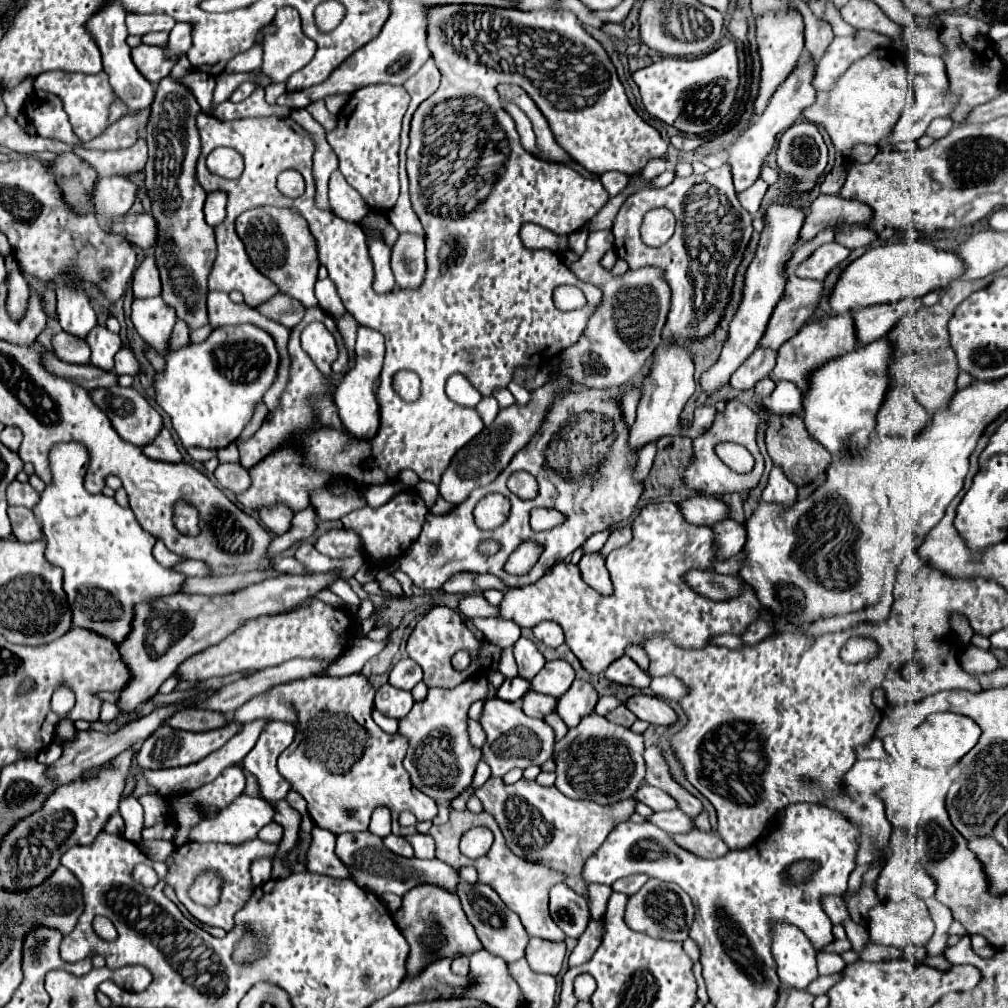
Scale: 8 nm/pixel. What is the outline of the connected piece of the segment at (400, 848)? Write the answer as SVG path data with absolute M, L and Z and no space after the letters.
M388 835L384 837L384 845L392 851L392 853L398 853L398 855L404 855L404 857L414 857L414 849L410 847L410 843L404 839L404 837L398 837L398 835Z

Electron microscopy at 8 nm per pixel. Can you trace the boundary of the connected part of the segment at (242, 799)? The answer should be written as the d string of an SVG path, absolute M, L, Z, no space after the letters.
M242 793L216 819L200 821L188 833L190 841L198 843L244 843L274 819L274 807L260 797Z

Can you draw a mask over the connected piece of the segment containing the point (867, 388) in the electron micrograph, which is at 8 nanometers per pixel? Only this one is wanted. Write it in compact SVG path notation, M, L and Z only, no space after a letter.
M878 339L874 343L862 345L840 359L826 361L822 369L814 369L810 373L810 385L806 387L806 393L802 393L802 419L808 429L808 433L822 443L832 455L838 455L842 451L856 447L858 437L858 449L866 447L870 433L874 431L874 417L884 401L886 389L890 385L890 373L888 373L888 359L892 357L892 345L888 339Z

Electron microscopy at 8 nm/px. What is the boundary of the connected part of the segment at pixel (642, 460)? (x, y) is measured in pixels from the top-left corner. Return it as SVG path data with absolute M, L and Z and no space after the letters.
M650 443L646 447L640 449L640 455L638 455L638 463L636 463L636 471L634 471L634 477L638 481L644 481L650 467L652 467L652 461L654 461L654 455L656 455L656 443Z

